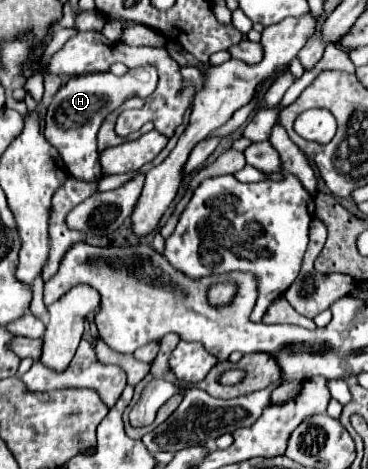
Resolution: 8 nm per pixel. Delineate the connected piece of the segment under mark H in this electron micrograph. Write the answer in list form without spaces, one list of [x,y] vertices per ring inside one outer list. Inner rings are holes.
[[[144,66],[144,68],[132,68],[124,76],[114,76],[110,72],[74,76],[54,94],[50,106],[46,108],[46,122],[44,122],[46,140],[58,148],[72,178],[82,182],[98,182],[102,178],[102,166],[96,150],[96,134],[100,124],[110,112],[120,108],[124,100],[132,96],[140,98],[150,96],[150,92],[154,92],[156,88],[156,82],[158,82],[156,70]]]

